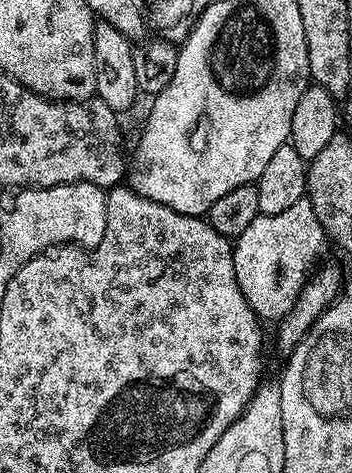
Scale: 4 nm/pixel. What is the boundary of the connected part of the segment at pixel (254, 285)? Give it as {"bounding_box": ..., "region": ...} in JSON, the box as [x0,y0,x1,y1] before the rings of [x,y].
{"bounding_box":[233,196,328,324],"region":[[[306,196],[297,200],[297,204],[285,208],[285,212],[259,213],[253,224],[249,224],[249,228],[245,228],[245,232],[241,232],[241,236],[234,239],[233,268],[237,276],[237,284],[249,308],[253,308],[253,312],[259,315],[264,323],[278,324],[293,309],[295,301],[299,299],[299,293],[303,291],[303,287],[307,285],[316,269],[315,261],[322,256],[323,245],[328,245],[328,242],[327,231],[323,229],[321,220],[317,220],[311,199]]]}

